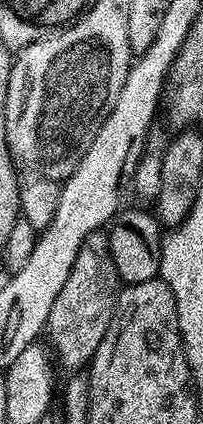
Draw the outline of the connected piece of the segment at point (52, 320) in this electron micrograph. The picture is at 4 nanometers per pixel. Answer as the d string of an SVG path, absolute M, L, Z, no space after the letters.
M104 230L92 231L83 241L79 257L75 257L75 265L71 265L71 273L67 281L63 281L59 297L55 297L55 305L51 305L47 324L47 339L49 335L52 354L60 366L62 363L66 367L66 372L84 372L92 363L113 320L113 310L117 308L117 297L122 286L115 261L111 261L108 234Z

